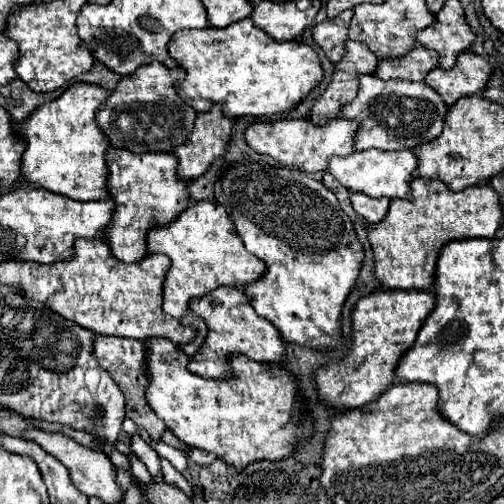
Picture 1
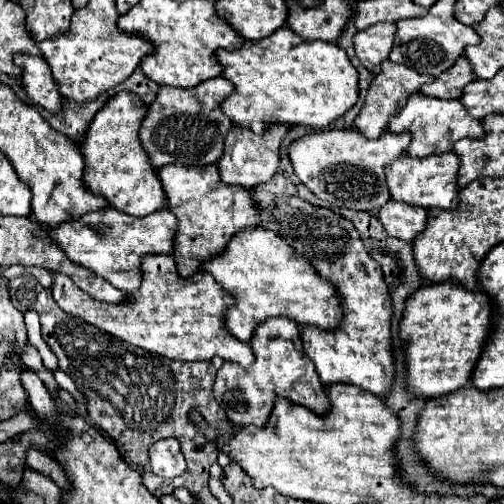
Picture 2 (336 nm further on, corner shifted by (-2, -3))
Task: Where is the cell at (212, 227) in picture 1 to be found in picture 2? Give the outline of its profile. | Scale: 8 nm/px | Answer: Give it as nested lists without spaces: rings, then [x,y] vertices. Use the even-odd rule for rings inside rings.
[[[249,227],[231,237],[227,247],[201,265],[235,299],[225,313],[225,329],[239,341],[249,341],[255,327],[267,317],[287,317],[299,325],[337,327],[341,319],[341,301],[335,289],[319,279],[311,263],[293,251],[277,233],[265,227]]]

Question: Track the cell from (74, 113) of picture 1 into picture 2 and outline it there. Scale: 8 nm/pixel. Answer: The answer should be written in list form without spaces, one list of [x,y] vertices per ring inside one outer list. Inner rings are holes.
[[[121,91],[109,97],[103,109],[95,113],[95,117],[89,123],[89,129],[81,139],[81,155],[85,161],[83,169],[85,187],[91,193],[103,197],[109,203],[109,207],[135,217],[145,217],[157,211],[159,207],[165,207],[167,203],[163,187],[137,135],[145,115],[147,105],[135,93]]]

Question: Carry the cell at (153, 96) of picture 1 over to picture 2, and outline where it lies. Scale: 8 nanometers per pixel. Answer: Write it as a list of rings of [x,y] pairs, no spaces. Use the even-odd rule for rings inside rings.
[[[225,77],[207,79],[195,85],[193,89],[159,87],[159,93],[149,105],[149,111],[139,129],[139,139],[151,159],[151,165],[163,167],[169,163],[179,163],[203,167],[215,163],[223,153],[225,133],[233,125],[231,119],[227,119],[227,115],[223,115],[219,107],[231,91],[233,87]]]

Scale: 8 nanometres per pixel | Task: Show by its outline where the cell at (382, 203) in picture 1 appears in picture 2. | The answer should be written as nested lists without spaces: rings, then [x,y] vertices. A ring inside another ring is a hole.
[[[391,199],[379,209],[377,217],[391,237],[413,241],[415,235],[421,233],[425,227],[427,211],[423,207],[411,207],[407,203],[399,203]]]

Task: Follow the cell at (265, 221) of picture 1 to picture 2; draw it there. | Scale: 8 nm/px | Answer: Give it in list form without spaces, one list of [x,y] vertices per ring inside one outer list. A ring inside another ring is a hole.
[[[277,197],[271,221],[277,221],[277,233],[305,257],[317,275],[329,281],[339,293],[343,315],[335,329],[303,325],[299,329],[303,351],[313,359],[323,385],[351,383],[371,391],[379,399],[391,389],[391,299],[375,259],[365,251],[359,231],[353,223],[331,209],[307,203],[301,197]]]

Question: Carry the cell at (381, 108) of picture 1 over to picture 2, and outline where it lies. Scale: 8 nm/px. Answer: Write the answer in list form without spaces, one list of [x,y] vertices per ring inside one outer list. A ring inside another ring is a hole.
[[[423,93],[409,95],[407,105],[395,117],[391,117],[387,129],[393,133],[403,133],[403,131],[411,133],[411,145],[407,149],[409,157],[427,157],[433,153],[435,155],[447,153],[453,149],[453,143],[463,139],[463,137],[481,139],[485,135],[481,121],[467,115],[467,109],[457,99],[443,101],[443,99],[427,97]]]

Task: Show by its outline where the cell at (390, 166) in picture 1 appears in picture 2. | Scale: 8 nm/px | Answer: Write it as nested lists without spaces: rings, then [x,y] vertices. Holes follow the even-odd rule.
[[[453,151],[441,153],[441,155],[429,155],[429,157],[397,157],[391,165],[385,169],[385,179],[389,185],[391,199],[419,205],[419,207],[439,207],[439,209],[453,209],[457,207],[457,169],[459,159]]]

